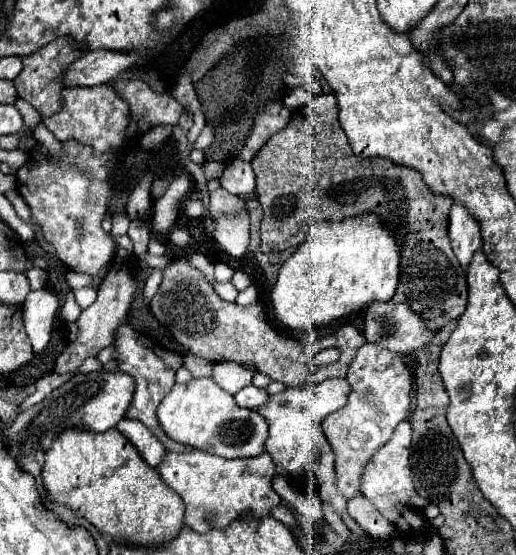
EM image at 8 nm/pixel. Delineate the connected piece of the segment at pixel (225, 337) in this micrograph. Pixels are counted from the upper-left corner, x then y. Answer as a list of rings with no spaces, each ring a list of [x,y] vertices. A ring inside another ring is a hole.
[[[174,260],[162,276],[162,284],[150,302],[154,318],[164,324],[172,336],[190,354],[200,356],[208,362],[242,362],[254,366],[258,372],[268,374],[272,380],[286,384],[288,388],[302,388],[308,384],[320,384],[328,378],[344,378],[358,348],[366,344],[366,338],[352,324],[344,324],[338,330],[316,338],[316,340],[296,340],[280,336],[268,322],[260,302],[238,306],[224,302],[214,288],[206,282],[202,272],[190,266],[186,260]],[[324,348],[338,348],[340,358],[328,366],[316,368],[314,356]]]

